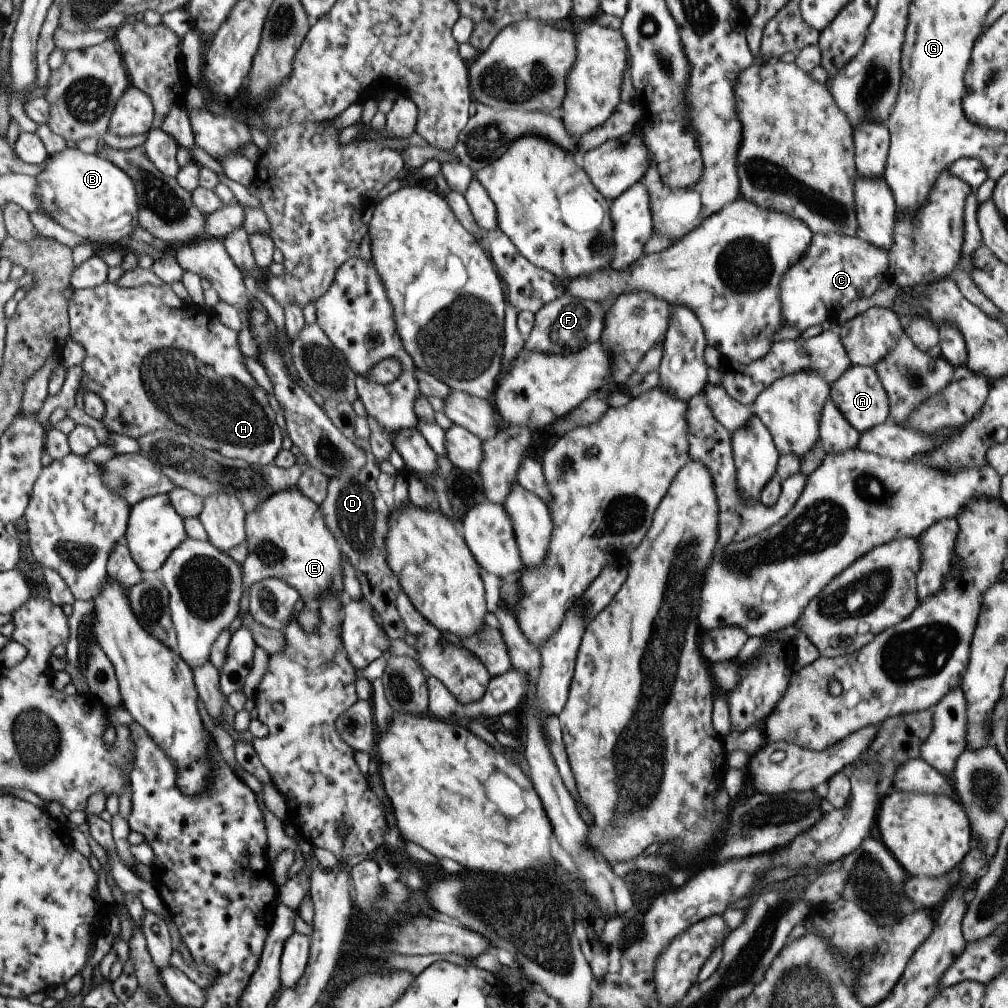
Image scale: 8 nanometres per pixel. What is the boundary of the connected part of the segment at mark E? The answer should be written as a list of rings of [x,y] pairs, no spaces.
[[[295,485],[290,486],[289,488],[271,493],[268,498],[265,497],[261,502],[257,503],[257,506],[250,511],[247,511],[244,513],[244,542],[246,544],[246,551],[248,552],[246,554],[245,560],[240,564],[240,571],[242,572],[242,580],[241,582],[241,594],[239,604],[239,614],[234,618],[232,623],[230,624],[229,628],[231,630],[235,631],[238,629],[240,624],[240,614],[244,613],[248,610],[248,588],[252,587],[256,582],[259,582],[260,580],[263,580],[267,577],[275,577],[279,578],[279,580],[282,580],[285,582],[286,585],[292,586],[297,592],[299,599],[301,599],[301,602],[304,604],[307,602],[307,600],[311,600],[311,598],[316,599],[317,597],[320,597],[323,593],[326,593],[327,591],[339,591],[341,589],[340,586],[340,580],[341,580],[341,574],[342,569],[340,568],[340,560],[342,559],[342,553],[338,549],[338,546],[336,545],[335,539],[333,538],[333,535],[329,532],[329,529],[326,527],[326,524],[324,523],[322,514],[318,511],[318,505],[316,505],[312,500],[309,500]]]

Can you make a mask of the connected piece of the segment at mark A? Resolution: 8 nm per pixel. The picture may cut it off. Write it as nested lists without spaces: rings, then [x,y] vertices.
[[[849,365],[836,381],[830,384],[828,396],[841,411],[843,418],[858,432],[862,433],[884,422],[889,414],[888,398],[873,367]]]

